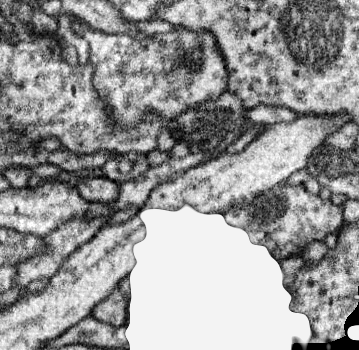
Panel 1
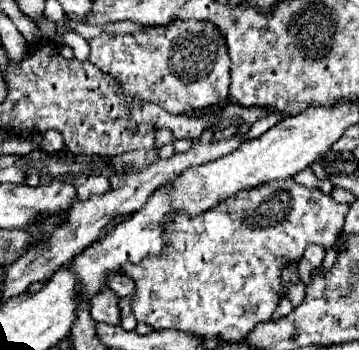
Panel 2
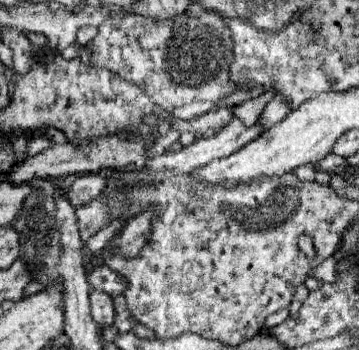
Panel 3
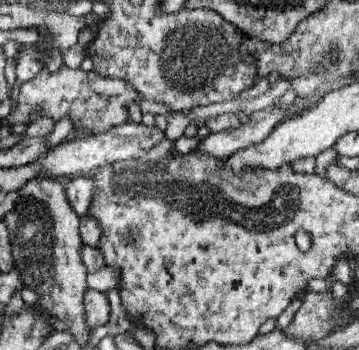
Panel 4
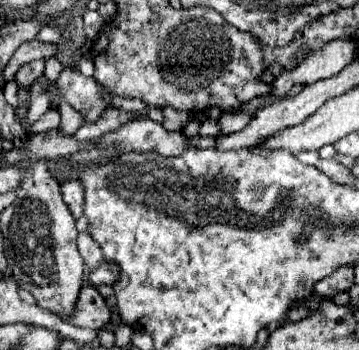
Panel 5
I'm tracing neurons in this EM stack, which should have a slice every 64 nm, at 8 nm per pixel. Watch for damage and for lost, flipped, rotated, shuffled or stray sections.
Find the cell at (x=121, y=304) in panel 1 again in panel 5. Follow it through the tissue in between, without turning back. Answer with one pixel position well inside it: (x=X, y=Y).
(x=93, y=312)

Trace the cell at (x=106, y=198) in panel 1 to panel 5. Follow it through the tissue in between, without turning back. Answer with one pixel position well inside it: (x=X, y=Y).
(x=72, y=190)

